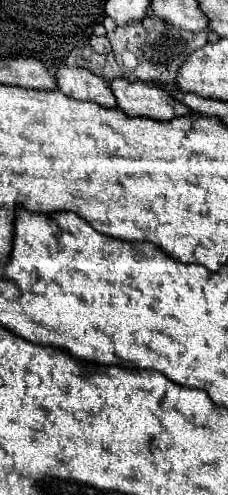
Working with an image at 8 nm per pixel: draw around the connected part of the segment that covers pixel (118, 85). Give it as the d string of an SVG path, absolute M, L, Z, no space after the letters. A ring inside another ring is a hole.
M114 78L110 82L112 94L116 98L118 108L126 116L146 116L154 120L170 120L178 116L178 102L170 92L144 84L140 80L126 80L126 78Z

